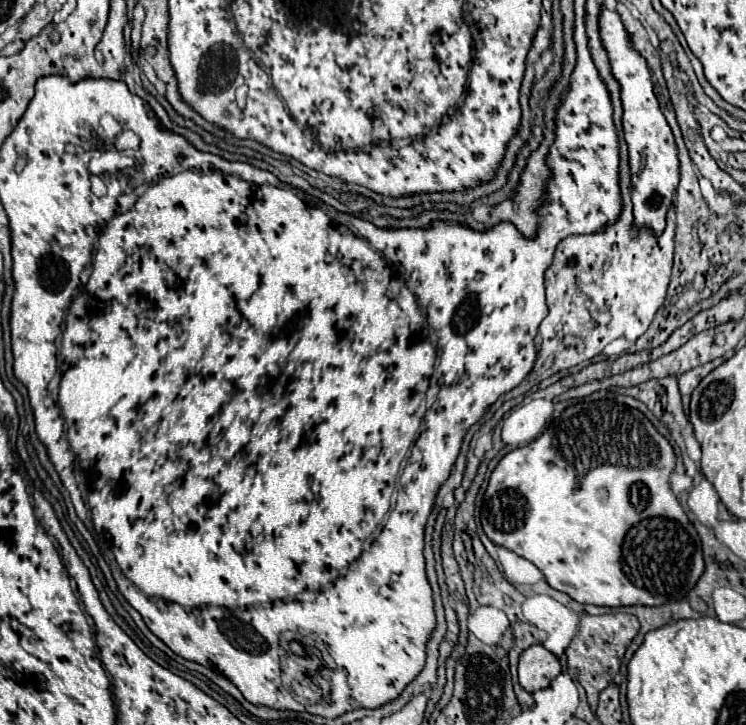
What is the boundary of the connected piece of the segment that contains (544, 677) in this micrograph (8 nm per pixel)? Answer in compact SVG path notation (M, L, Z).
M534 644L520 654L518 678L526 692L536 692L550 686L550 682L562 672L560 660L548 652L542 644Z

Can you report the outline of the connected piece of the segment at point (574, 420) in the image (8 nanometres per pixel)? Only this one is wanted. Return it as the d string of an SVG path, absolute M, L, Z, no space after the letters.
M596 400L596 402L578 402L570 408L566 408L558 418L550 422L546 432L536 438L534 442L520 446L512 452L508 452L498 466L494 468L490 476L488 490L484 494L482 504L482 528L486 536L498 544L504 546L518 556L530 560L546 578L546 582L568 594L572 600L580 604L594 604L594 606L662 606L668 602L678 602L688 596L688 592L696 586L698 578L704 572L704 560L702 560L702 548L700 538L692 522L688 520L684 508L680 506L678 498L674 496L670 488L670 474L676 466L676 454L670 442L652 426L652 422L634 408L628 408L614 400Z

